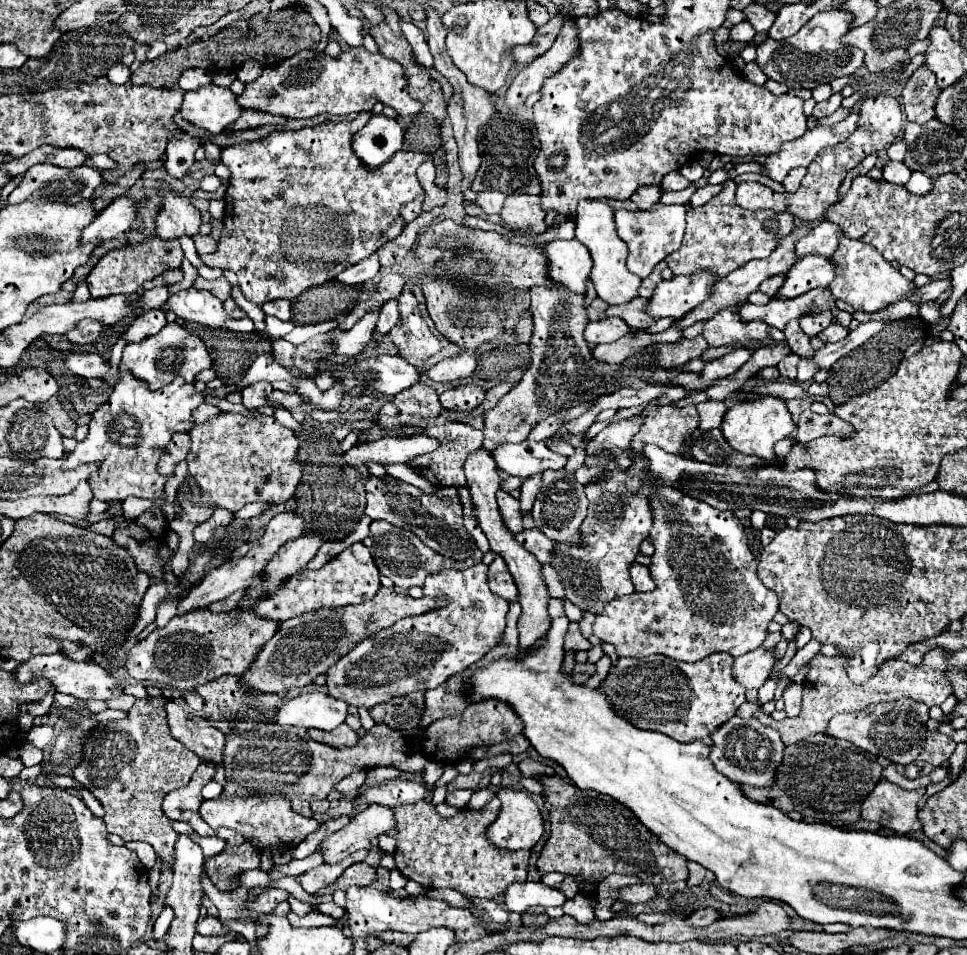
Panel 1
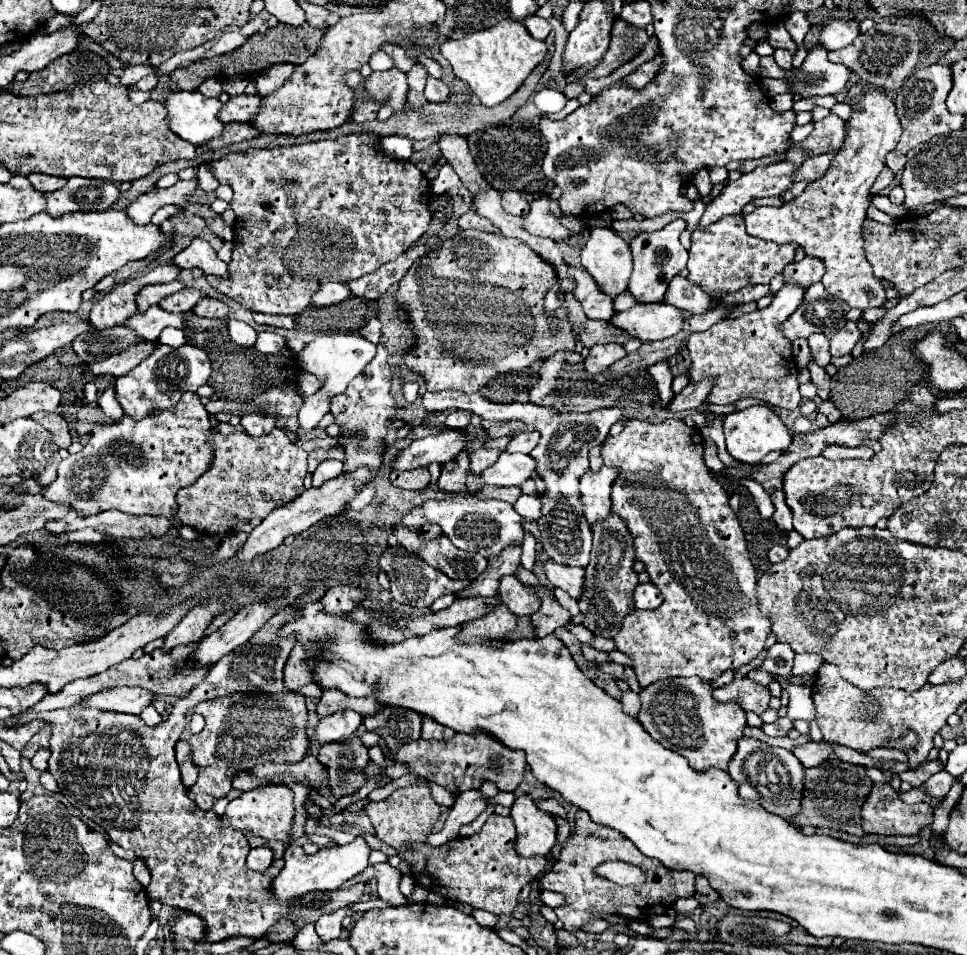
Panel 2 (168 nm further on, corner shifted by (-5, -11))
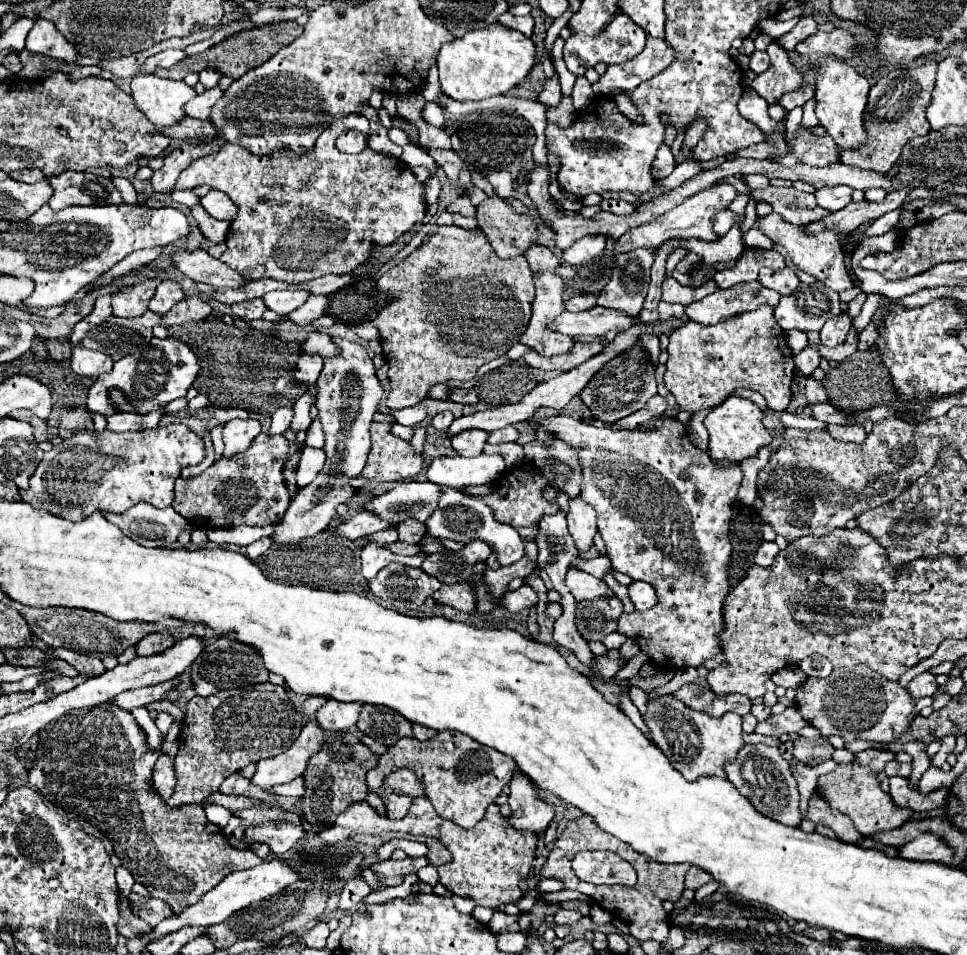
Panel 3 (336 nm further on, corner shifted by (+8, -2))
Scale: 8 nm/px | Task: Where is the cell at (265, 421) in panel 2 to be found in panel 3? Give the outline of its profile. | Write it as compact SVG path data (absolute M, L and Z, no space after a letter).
M231 419L223 427L223 443L225 443L225 457L233 457L245 451L253 439L261 433L261 425L255 419Z

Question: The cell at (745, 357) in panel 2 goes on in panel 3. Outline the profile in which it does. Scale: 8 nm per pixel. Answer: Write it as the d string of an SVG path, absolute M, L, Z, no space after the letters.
M759 307L757 311L709 327L689 321L669 335L667 353L665 385L677 405L691 415L719 407L739 387L761 393L773 411L785 411L791 401L791 381L795 377L793 353L787 347L785 333L777 327L771 307Z

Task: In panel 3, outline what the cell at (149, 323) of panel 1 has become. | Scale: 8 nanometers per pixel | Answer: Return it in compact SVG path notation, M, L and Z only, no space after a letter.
M73 347L73 357L71 357L71 369L77 375L85 375L91 379L97 379L103 373L109 373L113 367L113 359L107 357L101 351L91 351L85 347Z

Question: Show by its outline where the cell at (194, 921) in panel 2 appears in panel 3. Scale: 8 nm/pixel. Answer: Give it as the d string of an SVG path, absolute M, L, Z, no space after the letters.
M149 899L147 903L143 903L141 907L139 907L139 917L143 919L143 921L147 921L149 925L153 925L153 923L161 923L161 919L165 919L165 915L171 915L173 911L169 909L169 905L167 903L163 903L161 899Z

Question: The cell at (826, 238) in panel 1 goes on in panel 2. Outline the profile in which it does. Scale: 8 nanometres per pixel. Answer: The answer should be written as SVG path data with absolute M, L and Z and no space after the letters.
M806 256L800 262L792 262L788 264L782 272L784 272L784 280L786 284L804 284L810 286L814 282L820 282L824 276L824 262L816 256Z

